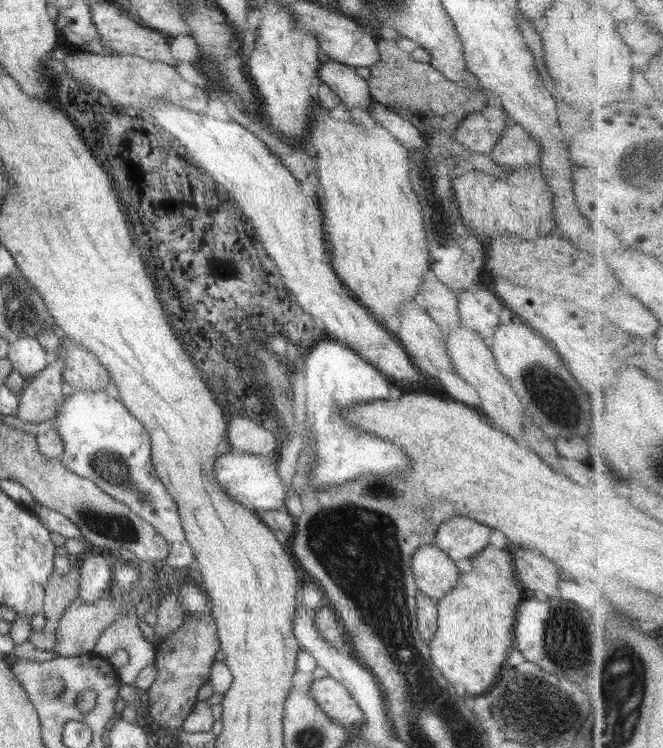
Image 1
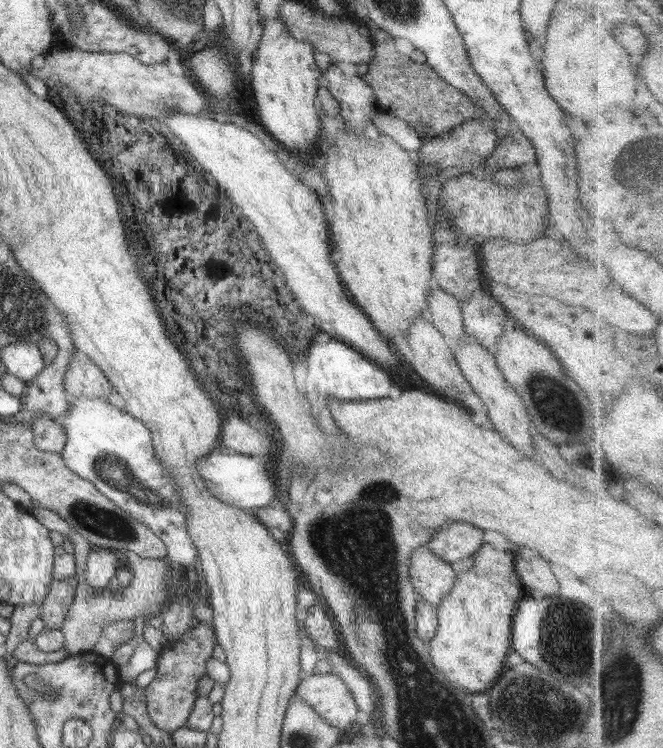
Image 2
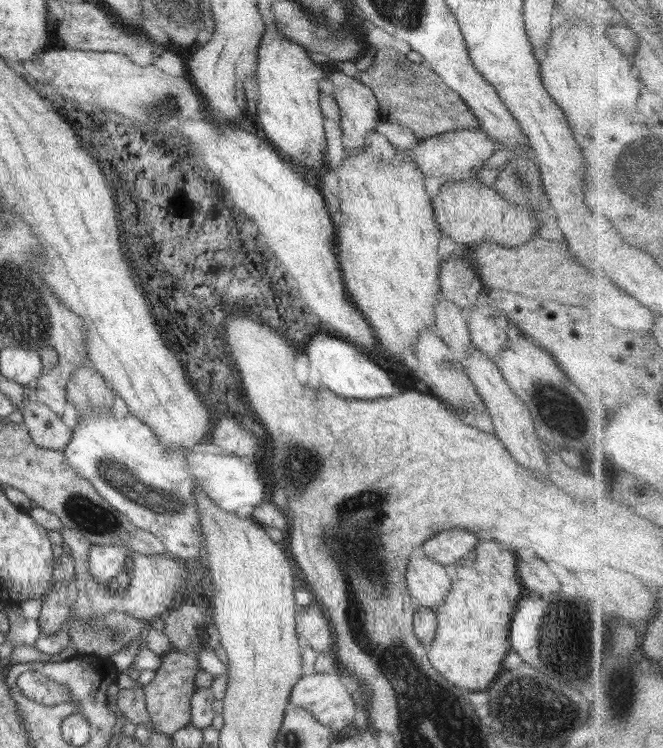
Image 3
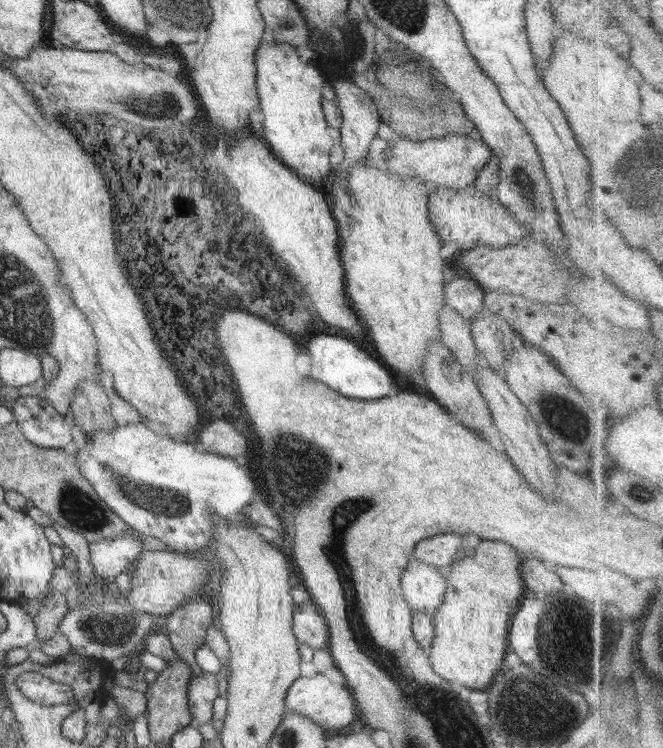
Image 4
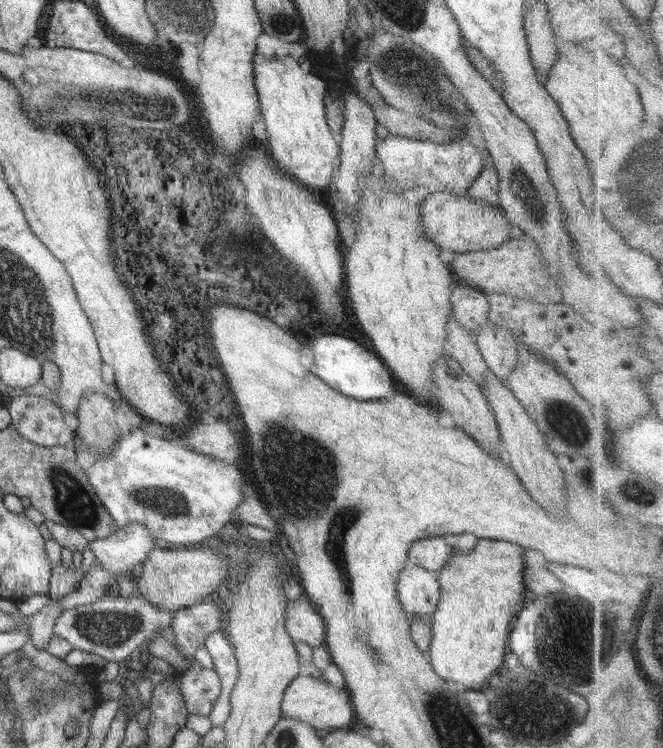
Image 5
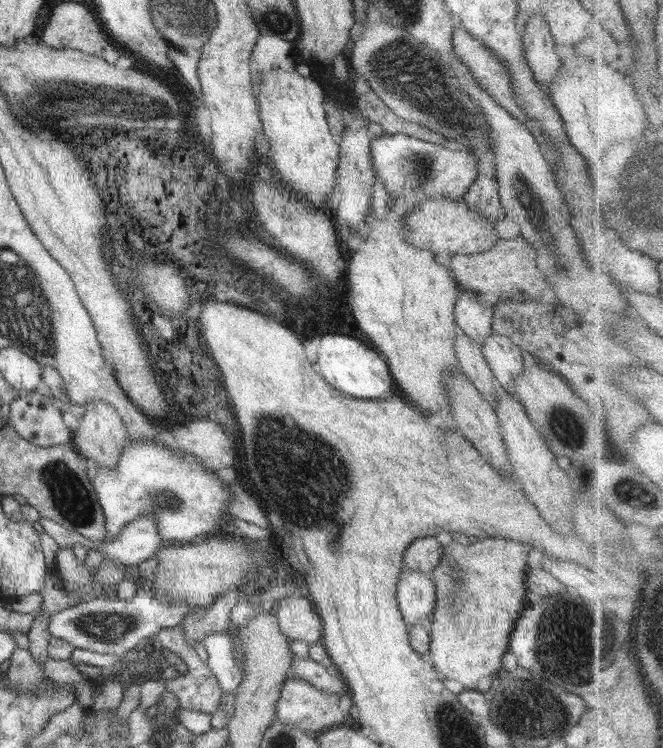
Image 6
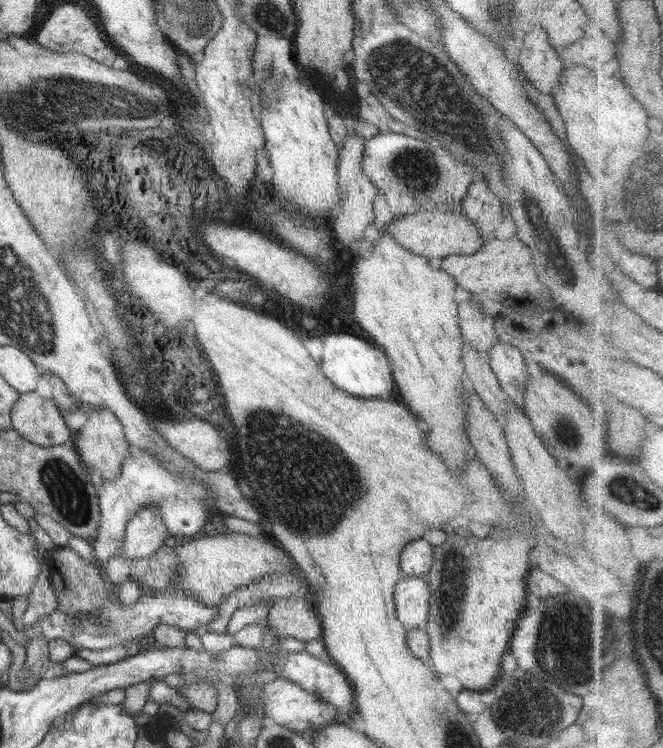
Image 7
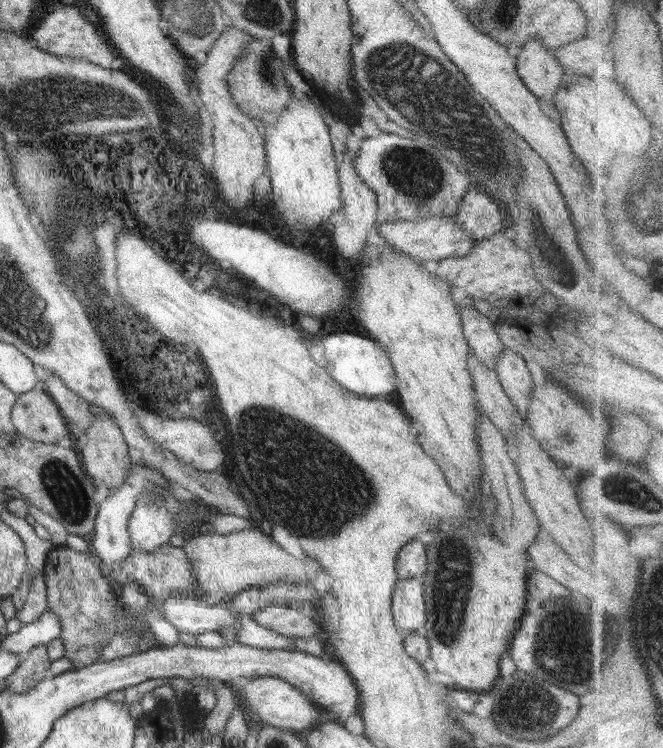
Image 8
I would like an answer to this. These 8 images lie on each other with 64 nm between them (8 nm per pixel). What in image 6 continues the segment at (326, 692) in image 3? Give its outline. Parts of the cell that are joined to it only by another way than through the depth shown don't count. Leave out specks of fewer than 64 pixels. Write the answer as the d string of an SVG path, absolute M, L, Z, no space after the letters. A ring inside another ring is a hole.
M287 678L282 682L280 696L276 702L276 720L290 726L311 732L328 729L332 726L343 726L350 717L347 703L336 693L326 693L310 685L306 679Z

